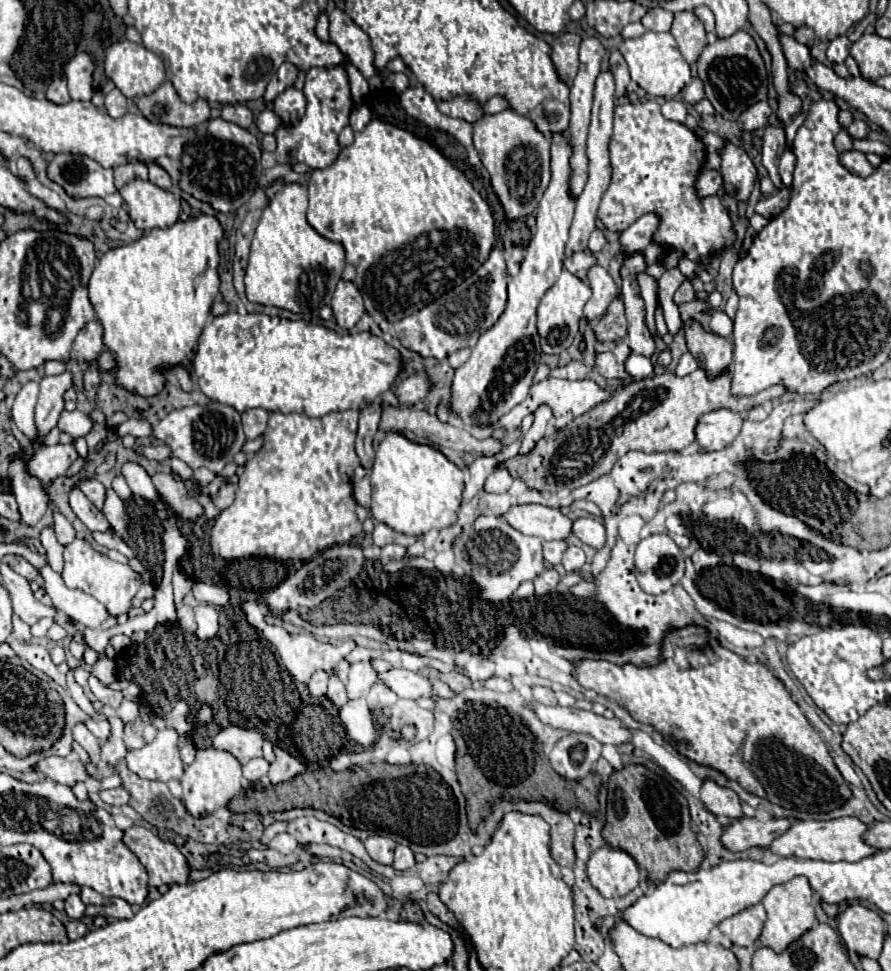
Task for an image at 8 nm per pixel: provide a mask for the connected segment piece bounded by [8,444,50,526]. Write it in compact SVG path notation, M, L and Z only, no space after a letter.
M32 444L22 446L8 466L8 476L12 482L12 492L18 502L22 524L28 524L28 526L36 524L44 516L50 502L50 496L42 480L32 476L28 470L28 460L32 454L34 454Z

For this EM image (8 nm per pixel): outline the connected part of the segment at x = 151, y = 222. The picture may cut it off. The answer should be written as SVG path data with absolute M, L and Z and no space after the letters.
M134 178L118 190L126 202L128 214L136 228L168 228L180 216L180 200L172 192L158 188L150 180Z

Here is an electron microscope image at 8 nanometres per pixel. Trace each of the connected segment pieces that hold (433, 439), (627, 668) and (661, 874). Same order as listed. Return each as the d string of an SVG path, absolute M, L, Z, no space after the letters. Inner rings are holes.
M384 406L382 408L382 420L380 420L380 434L378 440L388 432L388 430L398 430L402 434L406 434L408 438L416 440L416 442L426 442L430 446L434 446L436 450L440 450L442 454L446 454L456 466L468 466L474 458L478 458L478 454L484 456L492 456L496 454L502 446L498 440L494 438L486 438L486 440L476 440L474 436L470 436L462 426L452 426L452 424L444 424L440 422L436 416L430 416L424 410L418 410L416 406Z
M688 624L684 628L672 628L672 630L668 630L666 636L664 636L664 640L662 640L660 660L654 666L636 666L636 664L622 664L622 666L618 666L618 664L610 664L606 660L588 660L588 658L584 658L584 660L576 660L574 662L574 678L578 680L578 684L582 688L590 688L590 690L594 690L594 692L598 692L598 694L602 694L606 698L608 696L614 698L622 708L626 708L630 712L630 716L634 720L644 722L644 724L652 724L658 732L662 732L662 736L672 746L678 748L678 752L682 756L686 756L686 758L690 758L690 760L694 760L698 764L712 766L712 768L724 772L728 778L736 780L748 792L752 792L752 794L756 794L760 798L766 798L766 800L770 800L770 802L774 802L774 804L778 804L782 808L796 808L800 812L830 812L830 810L842 806L852 796L850 788L848 788L848 782L842 778L842 774L838 772L838 768L836 768L836 780L834 780L834 762L832 762L832 758L828 754L828 746L816 734L816 730L808 724L806 716L802 714L802 710L798 708L798 704L792 700L792 696L788 694L788 690L784 688L784 684L778 680L778 676L770 668L766 668L764 664L750 662L750 660L734 654L732 650L724 648L716 638L710 636L708 628L702 628L698 624Z
M628 764L612 772L602 836L612 848L626 850L648 872L652 882L664 880L672 870L694 872L704 858L704 850L690 824L686 798L664 776L642 764ZM634 816L640 816L640 820Z

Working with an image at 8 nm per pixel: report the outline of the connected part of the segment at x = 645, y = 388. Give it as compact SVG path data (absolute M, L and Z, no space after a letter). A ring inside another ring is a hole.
M702 368L684 378L676 376L674 372L664 372L654 378L634 380L626 384L620 394L614 394L610 400L574 418L566 428L554 432L552 438L542 438L528 456L508 460L506 466L514 478L522 478L530 488L540 490L542 494L552 494L564 488L574 490L600 478L602 474L608 474L614 462L630 450L684 450L694 442L694 428L698 418L706 412L720 408L748 412L750 408L760 406L766 400L774 400L786 392L782 386L772 386L754 396L738 398L730 394L730 382L730 370L710 378ZM558 472L560 476L554 476Z

